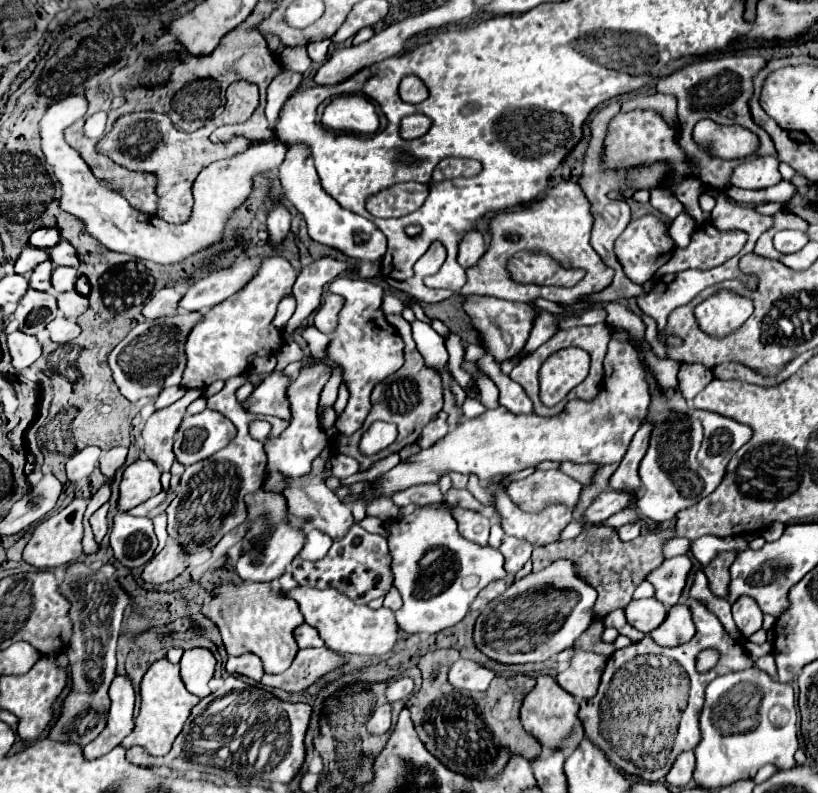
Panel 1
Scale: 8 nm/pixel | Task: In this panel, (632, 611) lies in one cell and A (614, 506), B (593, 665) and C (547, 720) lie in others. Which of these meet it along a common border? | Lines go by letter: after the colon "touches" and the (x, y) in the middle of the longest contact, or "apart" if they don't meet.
A: apart
B: apart
C: apart

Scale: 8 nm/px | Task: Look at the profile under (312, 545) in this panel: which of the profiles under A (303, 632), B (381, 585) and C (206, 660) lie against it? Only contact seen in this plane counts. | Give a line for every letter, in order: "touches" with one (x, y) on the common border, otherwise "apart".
A: apart
B: touches (320, 558)
C: apart

